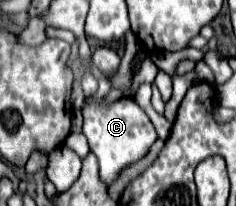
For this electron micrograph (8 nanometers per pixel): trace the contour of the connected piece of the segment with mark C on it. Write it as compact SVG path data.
M122 97L112 103L104 103L102 99L88 99L82 107L82 117L82 133L90 143L90 151L98 157L102 181L108 185L116 179L120 169L144 157L150 145L156 141L156 129L152 121L132 97Z

